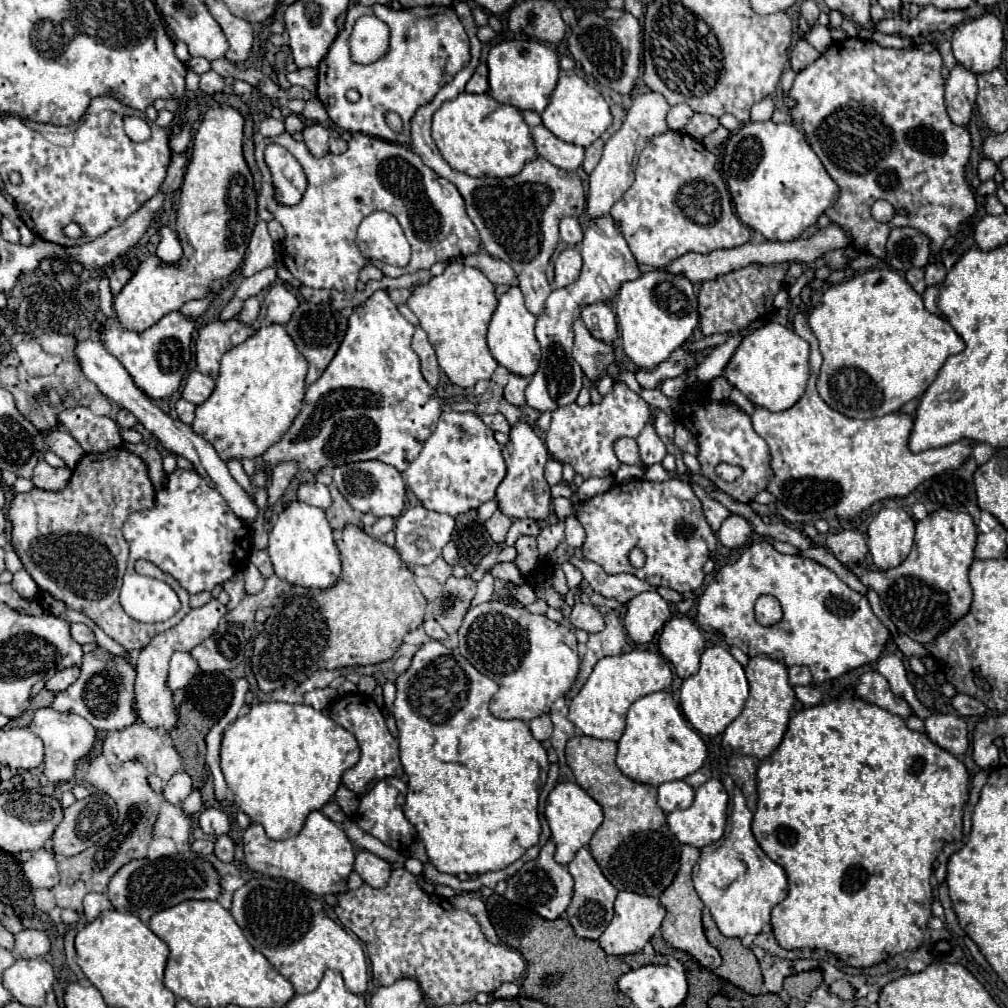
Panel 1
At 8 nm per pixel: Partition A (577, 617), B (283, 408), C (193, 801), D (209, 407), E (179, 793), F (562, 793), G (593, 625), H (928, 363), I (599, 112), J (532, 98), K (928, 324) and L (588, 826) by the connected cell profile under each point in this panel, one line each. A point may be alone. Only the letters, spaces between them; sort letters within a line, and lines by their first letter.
A G
B D
C
E
F L
H K
I
J

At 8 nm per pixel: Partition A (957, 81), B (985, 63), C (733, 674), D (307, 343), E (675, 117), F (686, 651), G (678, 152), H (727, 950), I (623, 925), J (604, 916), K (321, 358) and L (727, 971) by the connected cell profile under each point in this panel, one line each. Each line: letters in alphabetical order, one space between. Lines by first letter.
A
B
C
D K
E
F
G
H L
I
J

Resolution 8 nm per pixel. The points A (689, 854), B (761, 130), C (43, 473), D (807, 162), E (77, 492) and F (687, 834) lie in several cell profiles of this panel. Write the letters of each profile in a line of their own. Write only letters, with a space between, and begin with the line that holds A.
A
B D
C
E
F

